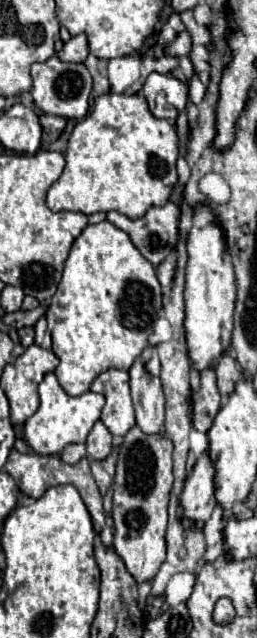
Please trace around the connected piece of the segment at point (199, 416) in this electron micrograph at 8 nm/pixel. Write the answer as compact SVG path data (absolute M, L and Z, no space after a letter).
M212 368L200 372L200 386L192 394L192 424L198 432L208 432L214 424L218 410L222 408L222 398L216 386L216 374Z

